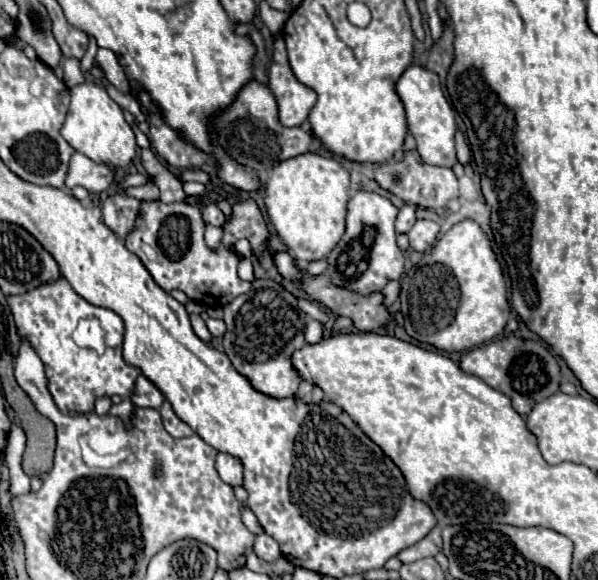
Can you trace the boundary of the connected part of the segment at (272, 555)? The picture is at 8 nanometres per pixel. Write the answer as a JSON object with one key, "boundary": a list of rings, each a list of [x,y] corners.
{"boundary":[[[260,534],[260,536],[256,536],[254,552],[256,552],[256,556],[262,558],[264,562],[276,562],[276,560],[282,556],[282,552],[280,552],[276,540],[272,540],[268,534]]]}

